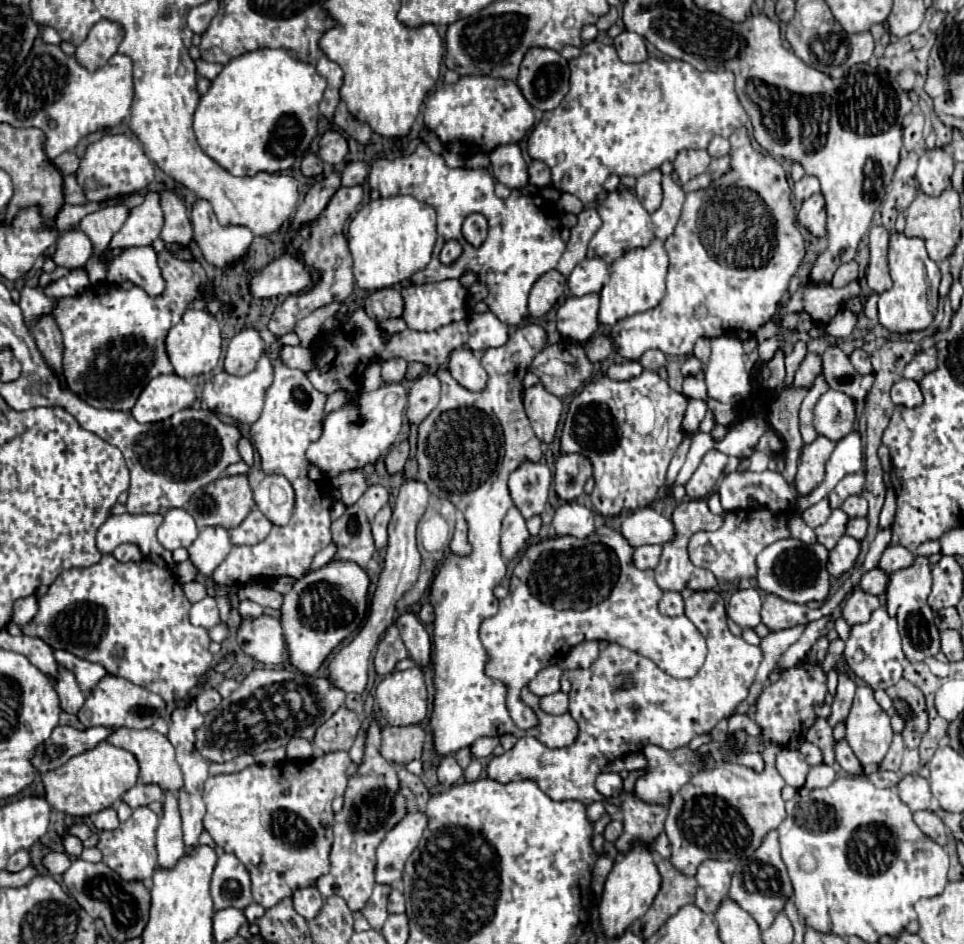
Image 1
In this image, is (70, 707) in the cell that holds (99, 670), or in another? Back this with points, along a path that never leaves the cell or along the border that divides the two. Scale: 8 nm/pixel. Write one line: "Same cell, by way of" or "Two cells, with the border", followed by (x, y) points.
Two cells, with the border (58, 664), (67, 667), (68, 670), (72, 671), (72, 674), (75, 674), (80, 690), (83, 690), (83, 693), (86, 694)

